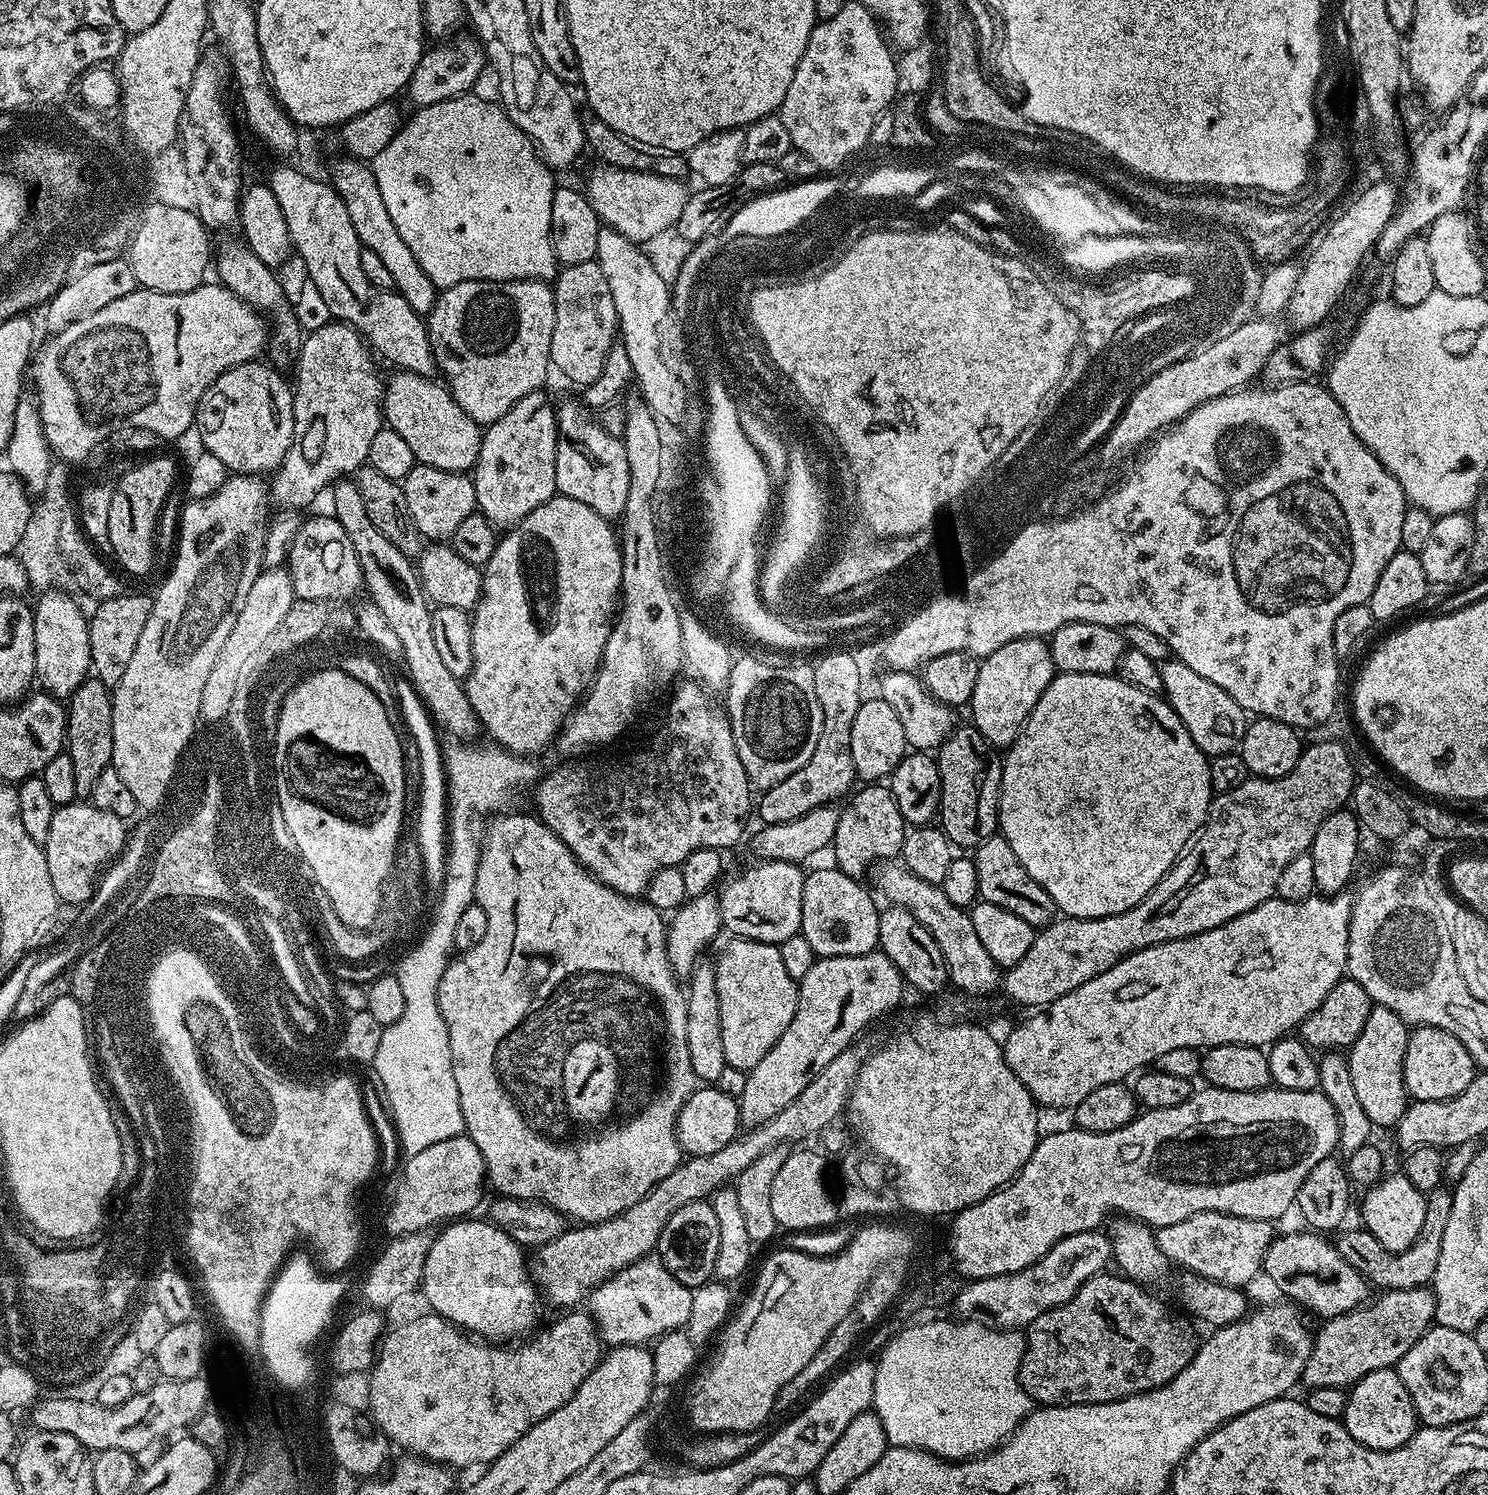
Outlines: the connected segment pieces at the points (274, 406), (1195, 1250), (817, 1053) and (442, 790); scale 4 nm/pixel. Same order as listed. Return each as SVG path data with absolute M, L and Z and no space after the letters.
M260 363L235 364L225 370L205 390L196 407L194 432L204 443L203 451L219 458L229 473L241 476L275 473L294 438L293 389L271 363Z
M1199 1212L1174 1226L1155 1229L1156 1245L1169 1265L1207 1280L1243 1289L1264 1267L1264 1255L1274 1239L1273 1225L1266 1220L1238 1218L1225 1212Z
M879 950L854 958L818 958L814 966L810 966L806 978L798 982L798 1010L794 1010L790 1026L786 1026L782 1038L778 1038L778 1042L770 1046L770 1054L766 1054L766 1058L762 1058L758 1066L747 1072L746 1090L742 1090L738 1097L741 1125L751 1130L782 1114L782 1110L786 1110L786 1106L790 1106L790 1102L794 1102L794 1098L798 1098L798 1094L802 1094L802 1090L806 1090L806 1086L810 1086L810 1082L814 1082L814 1078L818 1078L818 1074L822 1074L822 1070L826 1070L826 1066L830 1066L830 1062L834 1062L834 1058L842 1054L842 1050L854 1043L858 1037L856 1035L863 1028L891 1008L898 1007L904 992L906 993L906 985L898 966L894 966L890 958L886 958Z
M406 678L398 679L393 683L393 688L395 690L396 699L399 702L399 710L403 716L403 721L406 722L407 728L411 732L411 738L415 746L418 749L418 760L419 769L421 771L421 783L419 794L419 808L414 813L414 834L416 836L415 845L417 849L424 850L424 856L426 856L426 863L428 864L426 873L428 877L423 880L425 893L429 897L436 897L440 894L441 890L444 888L445 882L445 858L447 856L447 780L444 776L444 761L441 758L441 743L438 742L436 736L437 727L435 721L430 716L428 709L421 702L420 695L416 692L416 688L413 687L410 680Z

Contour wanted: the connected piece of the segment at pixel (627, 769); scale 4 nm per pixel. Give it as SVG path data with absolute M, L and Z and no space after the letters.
M685 680L685 684L677 683L671 689L672 701L664 712L664 721L645 748L613 764L564 762L561 768L545 776L543 773L534 785L534 812L539 820L566 842L577 862L598 883L629 898L643 897L658 870L679 866L694 850L734 847L744 836L748 811L754 808L754 789L738 758L727 711L708 697L709 689L703 684Z

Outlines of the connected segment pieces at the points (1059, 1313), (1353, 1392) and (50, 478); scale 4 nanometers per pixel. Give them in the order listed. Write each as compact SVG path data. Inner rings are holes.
M1101 1274L1090 1278L1076 1291L1074 1298L1068 1300L1062 1306L1054 1310L1046 1310L1046 1314L1038 1314L1034 1322L1026 1329L1026 1339L1024 1342L1024 1353L1020 1359L1020 1385L1026 1390L1026 1394L1033 1402L1040 1406L1059 1406L1062 1404L1105 1404L1121 1400L1127 1396L1135 1396L1138 1392L1149 1392L1155 1388L1160 1388L1163 1384L1169 1384L1185 1366L1192 1361L1194 1343L1192 1344L1192 1328L1187 1324L1187 1319L1180 1320L1175 1324L1168 1320L1164 1313L1164 1308L1158 1301L1154 1300L1141 1285L1134 1280L1129 1280L1123 1275L1108 1276Z
M1395 1367L1374 1370L1351 1385L1342 1423L1358 1443L1379 1452L1401 1448L1417 1432L1418 1421L1410 1390L1402 1386L1402 1378Z
M63 462L53 463L46 476L46 486L35 501L31 521L26 524L25 533L14 553L26 570L29 587L34 590L47 591L53 587L66 566L58 546L58 537L63 516L74 508L74 498L72 494L70 496L70 472L69 465Z

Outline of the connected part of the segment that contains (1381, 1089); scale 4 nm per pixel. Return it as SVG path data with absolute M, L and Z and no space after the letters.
M1377 1004L1370 1010L1370 1018L1366 1018L1366 1026L1362 1026L1362 1034L1347 1049L1346 1059L1350 1070L1350 1082L1354 1082L1354 1094L1358 1103L1377 1128L1395 1129L1396 1123L1407 1110L1410 1097L1404 1081L1404 1059L1410 1035L1409 1025L1394 1010Z

